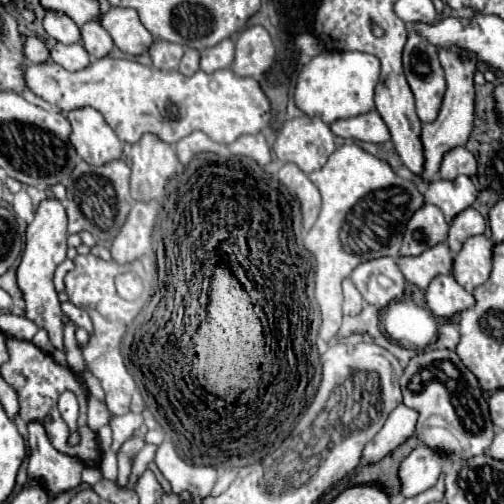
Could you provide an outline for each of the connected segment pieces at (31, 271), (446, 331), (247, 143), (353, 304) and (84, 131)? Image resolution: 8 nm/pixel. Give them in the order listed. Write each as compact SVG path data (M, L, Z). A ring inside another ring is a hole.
M51 197L39 205L35 219L27 227L25 251L17 267L17 285L25 301L25 317L33 321L39 329L45 329L49 333L49 341L55 349L63 349L63 323L61 323L63 311L59 307L57 291L53 287L53 271L65 259L65 251L67 251L67 215L63 205Z
M445 323L439 327L439 335L437 335L437 345L445 347L445 349L455 349L455 345L459 343L459 329L455 323Z
M257 133L257 135L243 135L237 141L229 143L227 149L235 155L245 155L253 161L257 161L261 167L265 167L271 161L271 151L269 145L265 141L265 135Z
M351 279L343 281L343 295L345 295L345 303L343 303L343 313L345 315L357 315L363 309L363 297L359 295L359 291L355 289L355 285L351 283Z
M73 109L67 113L67 119L73 127L69 139L79 157L89 165L103 165L111 159L121 157L123 145L97 109Z

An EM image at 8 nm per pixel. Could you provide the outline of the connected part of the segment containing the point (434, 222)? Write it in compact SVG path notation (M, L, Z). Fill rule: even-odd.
M425 203L413 213L413 217L407 223L401 255L419 255L423 253L423 249L445 241L447 229L449 225L443 219L443 213L437 207Z

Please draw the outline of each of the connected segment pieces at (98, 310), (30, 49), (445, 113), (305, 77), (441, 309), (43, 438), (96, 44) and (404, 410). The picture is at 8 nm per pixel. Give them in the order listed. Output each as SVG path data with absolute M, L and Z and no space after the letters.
M91 253L77 255L73 259L73 263L75 263L75 269L65 275L65 291L69 295L69 301L75 307L87 311L87 315L93 321L93 333L89 335L87 345L81 347L81 353L85 359L85 369L91 371L99 379L99 383L105 391L107 409L113 415L125 415L125 413L129 413L129 403L131 403L131 395L135 391L135 381L129 375L129 371L125 369L119 345L127 331L129 321L133 321L137 317L141 307L145 305L145 299L139 297L139 301L125 301L123 297L119 297L117 287L115 287L115 277L125 271L135 271L137 275L143 275L145 273L143 265L141 265L141 261L119 265L115 261L105 261Z
M25 37L25 57L31 63L45 63L49 59L49 49L37 37Z
M445 47L439 49L439 61L445 71L447 91L445 91L437 119L433 123L423 123L423 127L421 127L421 145L423 145L423 155L425 155L425 163L423 163L423 171L421 171L423 185L431 183L435 179L435 175L439 173L443 155L457 145L465 145L465 141L469 139L469 133L473 129L473 99L475 99L473 73L475 73L477 61L465 59L465 55L461 55L461 51L445 51Z
M325 51L317 57L313 57L297 75L295 85L295 105L305 113L319 119L325 119L325 123L333 123L337 119L347 119L355 115L363 115L375 107L373 103L373 91L379 81L379 59L361 53L361 51Z
M437 275L425 289L425 303L433 315L453 317L455 313L473 307L475 299L453 279L453 275Z
M41 421L27 423L27 443L31 447L29 477L41 479L51 497L81 483L81 469L85 465L77 457L65 455L53 447Z
M89 21L81 27L81 41L83 41L85 51L93 59L101 59L113 49L113 39L97 21Z
M403 403L397 405L389 413L385 427L373 437L373 441L367 443L363 451L363 459L373 463L385 457L387 453L391 453L395 447L405 443L415 433L415 423L417 423L417 411L413 411L411 407L405 407Z

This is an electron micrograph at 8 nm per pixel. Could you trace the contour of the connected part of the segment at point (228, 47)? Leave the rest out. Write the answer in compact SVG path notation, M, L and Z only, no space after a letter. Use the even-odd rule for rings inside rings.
M223 39L211 49L201 51L201 71L215 73L219 69L227 69L233 63L233 41Z

